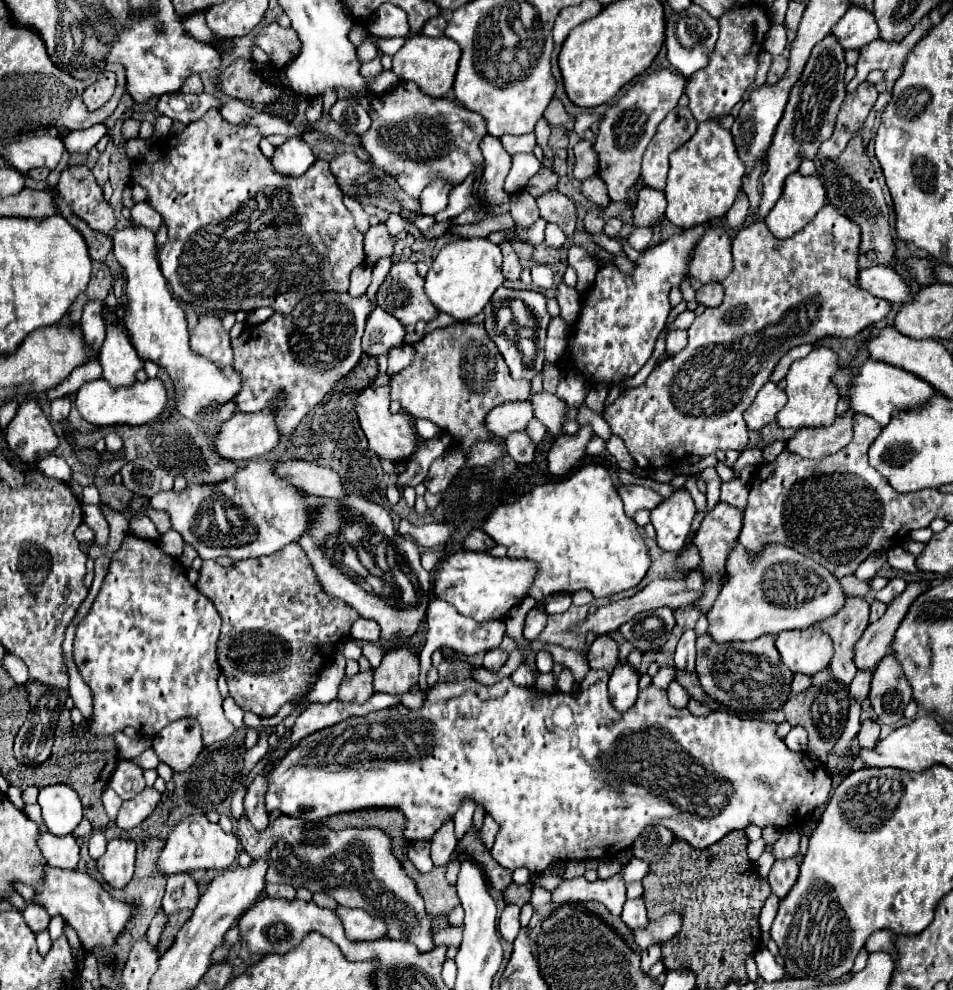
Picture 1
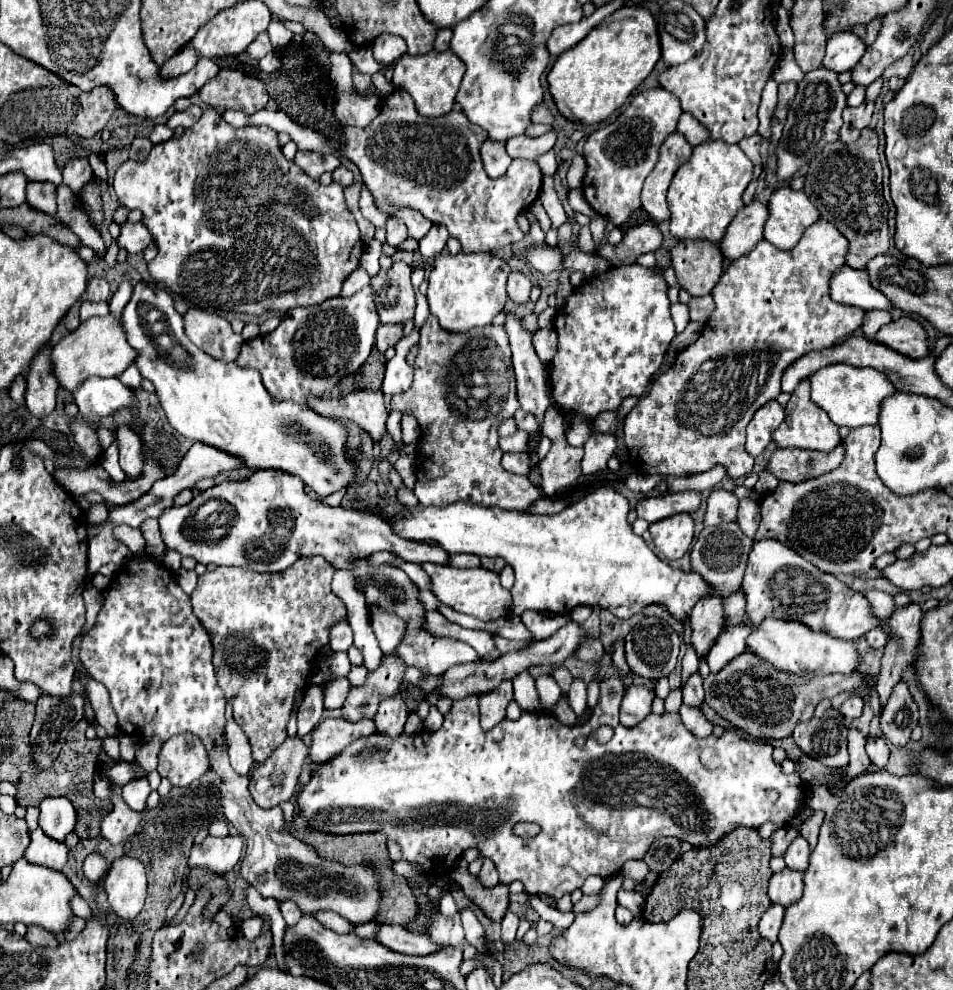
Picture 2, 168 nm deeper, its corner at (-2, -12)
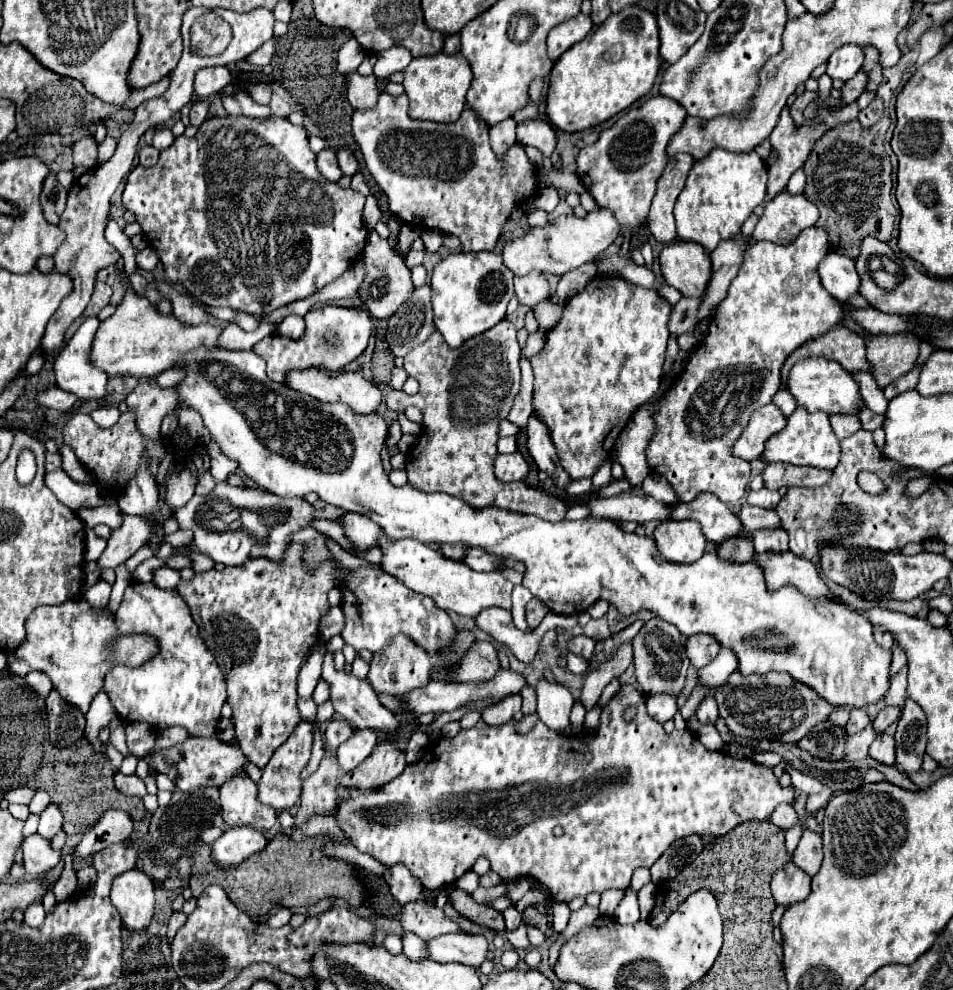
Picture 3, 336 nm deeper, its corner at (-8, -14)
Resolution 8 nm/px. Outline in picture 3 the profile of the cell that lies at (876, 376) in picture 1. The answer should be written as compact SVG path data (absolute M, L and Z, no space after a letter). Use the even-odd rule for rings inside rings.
M808 358L804 362L798 362L788 378L788 390L794 394L796 402L804 406L810 412L826 412L826 414L844 414L844 416L856 416L860 410L864 410L864 398L860 394L860 386L854 380L852 372L844 370L838 362L824 360L824 358Z

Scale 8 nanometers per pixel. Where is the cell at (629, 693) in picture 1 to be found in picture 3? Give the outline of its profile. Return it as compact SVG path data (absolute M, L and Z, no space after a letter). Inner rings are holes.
M654 694L646 698L646 710L648 714L656 720L656 722L666 722L670 718L674 718L678 706L676 706L676 698L670 694Z

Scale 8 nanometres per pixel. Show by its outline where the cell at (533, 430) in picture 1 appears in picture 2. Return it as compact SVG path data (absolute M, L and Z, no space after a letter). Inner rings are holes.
M516 430L516 434L508 438L500 438L500 448L504 452L526 452L528 450L528 434L522 430Z

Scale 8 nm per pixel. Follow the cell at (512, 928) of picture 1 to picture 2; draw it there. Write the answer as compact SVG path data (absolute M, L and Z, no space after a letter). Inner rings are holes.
M506 912L504 920L502 920L502 942L506 944L512 944L516 940L516 928L518 928L518 922L520 918L514 914L514 912Z

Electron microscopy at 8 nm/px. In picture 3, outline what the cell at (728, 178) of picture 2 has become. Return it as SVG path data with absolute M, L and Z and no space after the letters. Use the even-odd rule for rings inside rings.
M714 148L706 158L694 162L674 206L680 240L696 242L712 252L720 240L736 236L754 208L764 202L766 178L768 168L754 150L736 154Z

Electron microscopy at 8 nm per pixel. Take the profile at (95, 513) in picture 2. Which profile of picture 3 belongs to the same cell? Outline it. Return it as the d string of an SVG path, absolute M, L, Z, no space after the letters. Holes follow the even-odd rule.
M102 506L102 508L92 508L92 510L84 510L84 512L80 512L78 514L82 520L84 520L84 524L88 526L88 528L94 528L96 524L106 524L106 526L110 526L112 530L114 528L118 528L120 524L120 514L118 514L118 508L114 508L114 506Z

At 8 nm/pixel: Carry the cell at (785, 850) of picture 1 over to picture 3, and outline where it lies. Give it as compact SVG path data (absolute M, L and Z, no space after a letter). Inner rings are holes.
M804 830L798 848L792 854L792 862L808 876L814 876L822 864L822 838L812 830Z

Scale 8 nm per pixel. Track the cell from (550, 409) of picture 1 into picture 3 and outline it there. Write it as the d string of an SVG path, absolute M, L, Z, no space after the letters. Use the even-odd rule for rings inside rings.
M520 357L519 363L522 377L520 394L518 394L516 400L514 400L514 406L512 406L510 414L508 414L508 420L514 422L516 426L524 428L524 426L528 424L528 416L532 414L534 376L532 366L528 359Z

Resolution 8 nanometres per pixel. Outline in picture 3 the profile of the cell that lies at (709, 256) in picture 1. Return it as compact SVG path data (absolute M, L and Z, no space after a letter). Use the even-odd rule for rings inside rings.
M674 242L668 244L660 256L660 268L666 284L680 290L684 296L700 298L712 278L710 254L696 246L696 242Z

